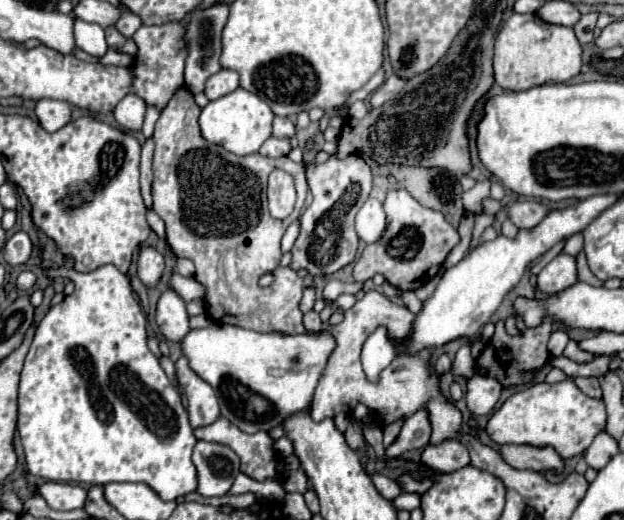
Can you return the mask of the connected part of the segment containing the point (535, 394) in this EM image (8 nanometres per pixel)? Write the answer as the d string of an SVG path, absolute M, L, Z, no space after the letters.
M571 379L561 383L535 383L513 393L489 419L487 433L499 443L553 447L563 459L583 455L597 433L605 427L605 405L601 399L587 397Z

